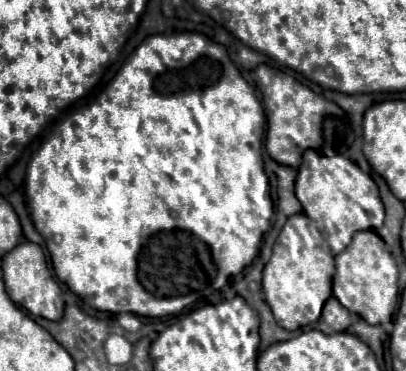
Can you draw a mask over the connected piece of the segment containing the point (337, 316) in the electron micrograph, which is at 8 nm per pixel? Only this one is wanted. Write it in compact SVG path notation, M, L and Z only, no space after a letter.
M329 298L323 306L323 314L319 318L319 322L315 324L321 332L325 334L335 334L335 332L345 332L351 326L351 312L345 310L345 306L341 306L337 302L337 298Z

